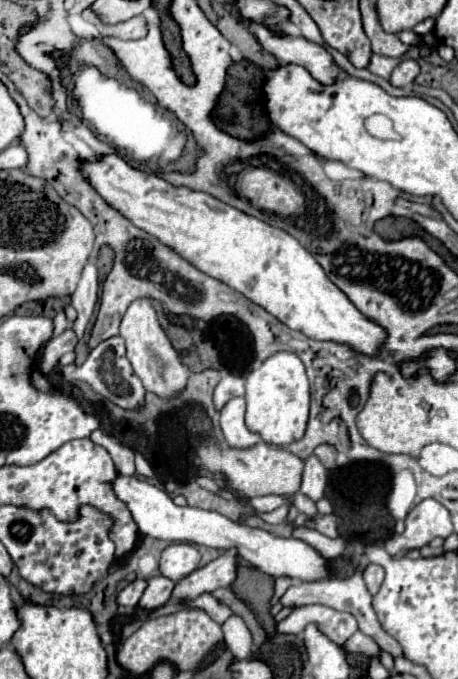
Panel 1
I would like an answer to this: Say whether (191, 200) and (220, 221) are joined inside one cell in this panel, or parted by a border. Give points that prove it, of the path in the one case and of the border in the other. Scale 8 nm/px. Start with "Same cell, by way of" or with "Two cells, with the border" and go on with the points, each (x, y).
Same cell, by way of (206, 211)

